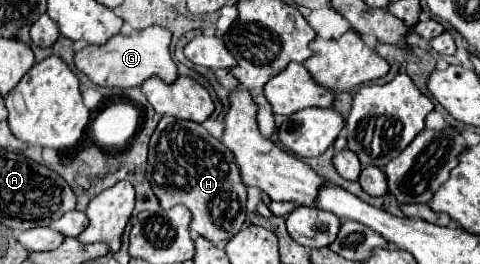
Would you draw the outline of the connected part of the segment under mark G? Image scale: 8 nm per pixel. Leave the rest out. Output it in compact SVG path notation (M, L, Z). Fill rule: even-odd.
M148 26L132 36L116 34L102 46L86 46L84 50L76 52L74 62L76 68L84 72L98 86L130 88L130 86L140 86L144 80L152 76L158 76L166 84L172 84L178 78L178 70L170 56L170 42L172 42L170 30L162 26Z

